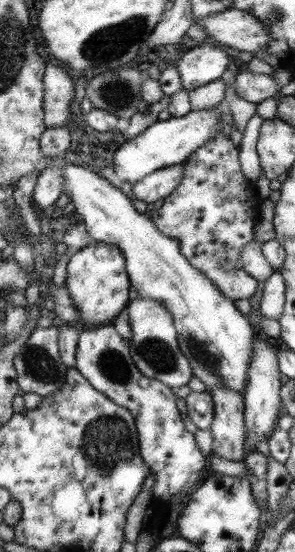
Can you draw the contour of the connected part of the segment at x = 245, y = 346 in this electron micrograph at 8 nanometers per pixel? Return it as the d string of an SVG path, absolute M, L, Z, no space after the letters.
M63 161L61 165L61 176L62 176L62 193L69 199L69 203L73 205L73 211L79 215L79 219L83 221L85 224L84 234L89 236L94 242L103 242L107 244L114 245L116 249L120 251L120 254L124 259L124 270L127 274L127 279L129 282L129 291L128 296L133 298L135 296L145 296L149 299L154 299L158 301L166 310L171 314L172 322L175 330L175 339L177 342L177 347L181 352L181 355L185 359L187 359L187 364L189 364L189 368L191 369L191 376L195 377L195 379L199 379L203 385L205 385L205 391L209 393L212 389L217 389L220 385L224 385L227 389L232 389L237 393L241 393L241 396L244 391L244 387L246 384L247 377L247 368L249 368L249 361L252 358L252 349L253 349L253 340L256 337L256 328L253 327L249 322L247 317L241 314L235 306L233 306L233 302L230 299L227 299L224 295L220 294L220 291L216 289L216 287L202 274L200 271L197 271L194 267L189 265L189 262L179 253L178 243L170 238L165 237L157 231L153 221L151 221L149 215L146 213L139 213L133 208L131 204L131 200L121 192L118 188L115 188L108 180L102 178L98 174L93 173L91 169L87 167L81 167L81 165L73 165L73 163L69 163L69 161Z

